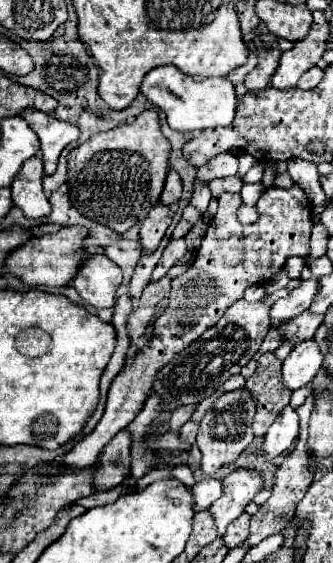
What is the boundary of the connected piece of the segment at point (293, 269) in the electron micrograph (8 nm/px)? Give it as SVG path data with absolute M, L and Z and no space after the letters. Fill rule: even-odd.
M289 258L285 268L287 268L287 276L291 280L297 280L301 276L301 270L303 270L303 258Z

